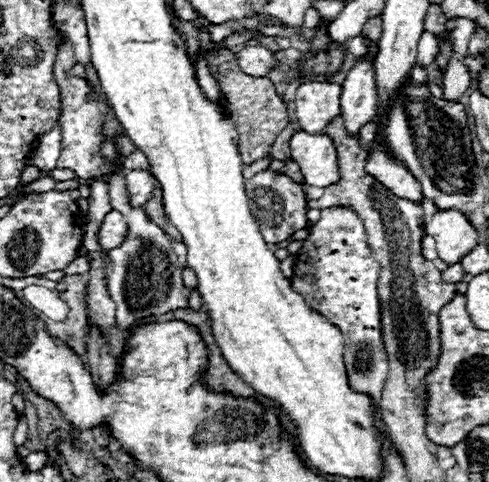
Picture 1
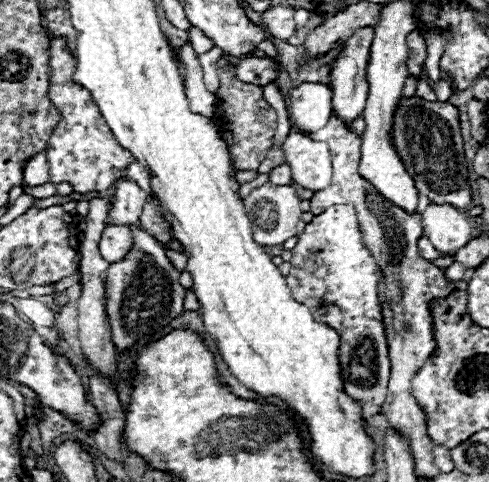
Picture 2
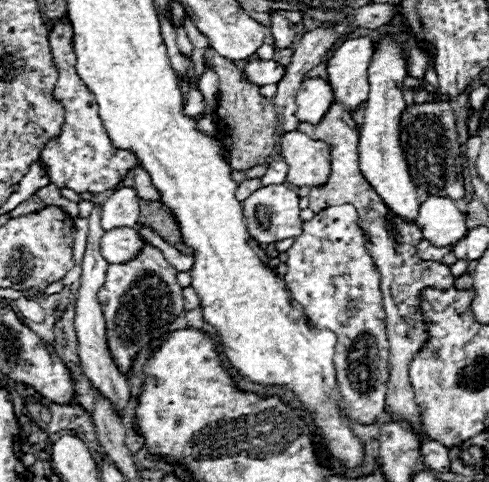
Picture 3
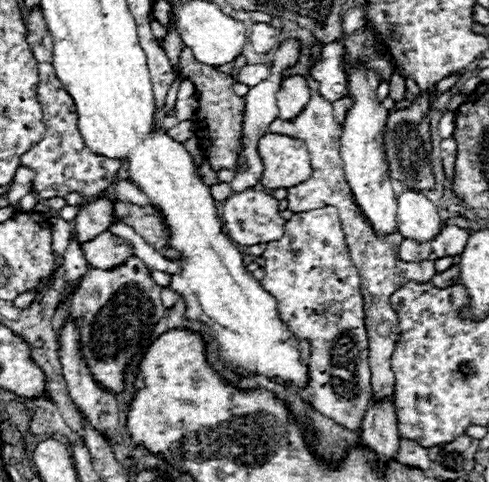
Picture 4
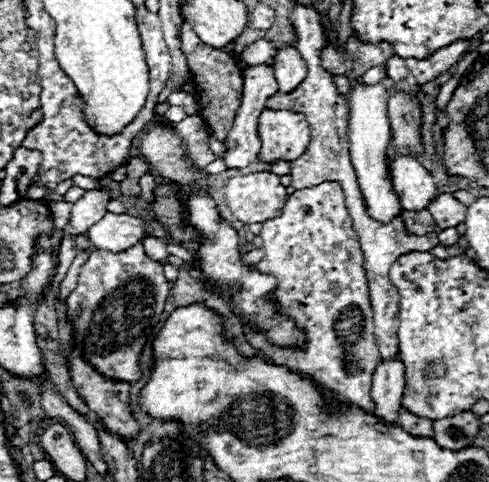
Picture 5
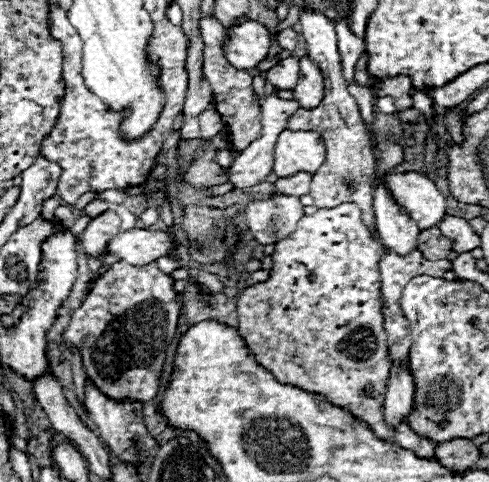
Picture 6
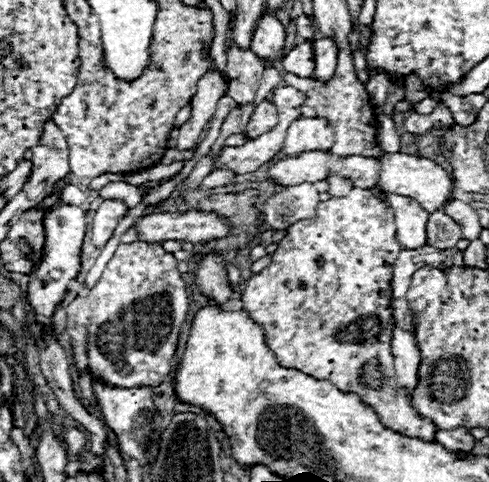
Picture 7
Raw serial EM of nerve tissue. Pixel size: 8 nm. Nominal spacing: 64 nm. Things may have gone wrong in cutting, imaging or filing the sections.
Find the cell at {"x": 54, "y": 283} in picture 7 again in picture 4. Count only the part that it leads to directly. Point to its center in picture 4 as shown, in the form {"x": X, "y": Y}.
{"x": 4, "y": 359}

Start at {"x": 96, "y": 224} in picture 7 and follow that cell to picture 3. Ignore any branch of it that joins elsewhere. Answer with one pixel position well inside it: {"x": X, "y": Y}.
{"x": 121, "y": 210}

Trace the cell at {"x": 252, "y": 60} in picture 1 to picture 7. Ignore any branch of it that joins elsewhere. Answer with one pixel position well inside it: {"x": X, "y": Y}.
{"x": 302, "y": 61}

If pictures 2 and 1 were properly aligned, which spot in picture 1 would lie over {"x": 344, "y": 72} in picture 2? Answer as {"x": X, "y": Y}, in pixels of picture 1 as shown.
{"x": 352, "y": 68}

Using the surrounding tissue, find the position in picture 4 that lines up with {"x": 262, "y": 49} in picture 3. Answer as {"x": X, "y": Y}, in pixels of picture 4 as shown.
{"x": 241, "y": 52}

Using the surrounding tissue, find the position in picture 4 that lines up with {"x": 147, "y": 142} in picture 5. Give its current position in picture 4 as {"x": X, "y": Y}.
{"x": 146, "y": 162}

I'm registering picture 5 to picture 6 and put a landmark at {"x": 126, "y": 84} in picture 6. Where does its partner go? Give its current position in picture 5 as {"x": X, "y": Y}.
{"x": 104, "y": 70}

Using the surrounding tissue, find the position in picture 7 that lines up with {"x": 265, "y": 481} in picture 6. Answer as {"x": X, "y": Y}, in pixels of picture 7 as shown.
{"x": 270, "y": 465}

